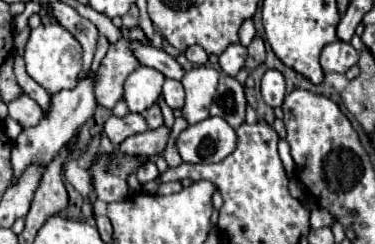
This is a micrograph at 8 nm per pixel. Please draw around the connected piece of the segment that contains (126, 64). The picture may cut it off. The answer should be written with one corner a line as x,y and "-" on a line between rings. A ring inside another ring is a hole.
119,39
117,43
113,43
97,71
97,83
95,83
97,103
107,109
113,109
113,105
123,97
125,79
137,67
139,61
133,57
131,51
127,51
127,41

